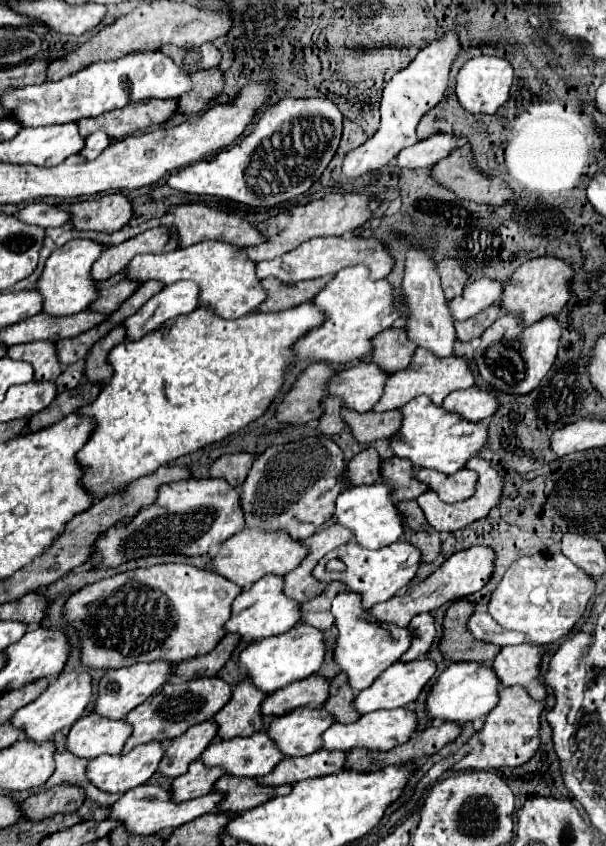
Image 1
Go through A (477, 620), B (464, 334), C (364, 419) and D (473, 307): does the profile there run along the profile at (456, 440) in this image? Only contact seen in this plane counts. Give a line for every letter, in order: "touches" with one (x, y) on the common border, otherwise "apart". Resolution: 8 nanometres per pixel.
A: apart
B: apart
C: touches (398, 424)
D: apart

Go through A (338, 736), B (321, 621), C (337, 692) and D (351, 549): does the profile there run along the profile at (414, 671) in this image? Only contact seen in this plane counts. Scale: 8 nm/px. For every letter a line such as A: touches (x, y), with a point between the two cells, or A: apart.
A: touches (385, 709)
B: apart
C: touches (354, 707)
D: apart

